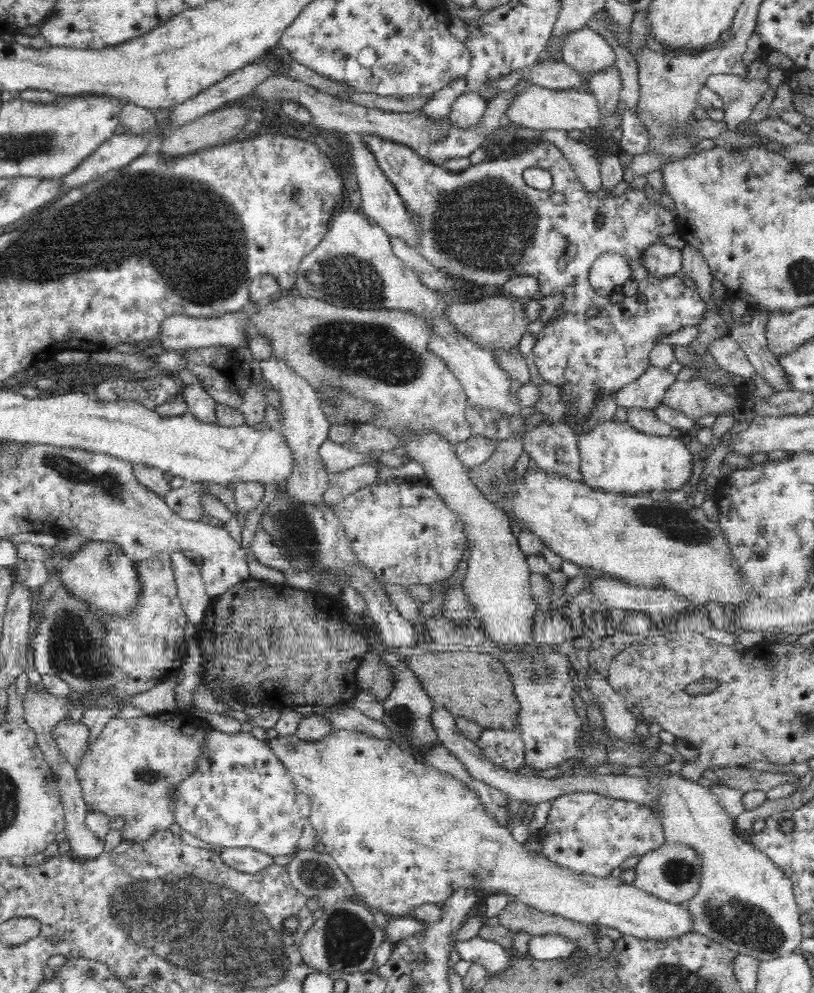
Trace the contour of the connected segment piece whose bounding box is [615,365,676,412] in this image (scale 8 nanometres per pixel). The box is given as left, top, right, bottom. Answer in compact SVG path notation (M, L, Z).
M650 365L643 375L615 393L617 406L654 412L663 404L666 390L675 381L676 375L668 371L668 368Z

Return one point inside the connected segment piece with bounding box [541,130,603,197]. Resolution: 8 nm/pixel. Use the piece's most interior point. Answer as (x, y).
(582, 158)

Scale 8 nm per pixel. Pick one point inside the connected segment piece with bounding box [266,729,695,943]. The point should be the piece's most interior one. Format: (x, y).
(405, 833)

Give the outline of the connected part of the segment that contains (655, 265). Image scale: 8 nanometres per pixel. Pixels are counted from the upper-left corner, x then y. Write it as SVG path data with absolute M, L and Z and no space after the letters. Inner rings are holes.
M660 242L641 249L641 263L645 272L660 281L676 276L682 270L682 260L682 249L672 248Z

